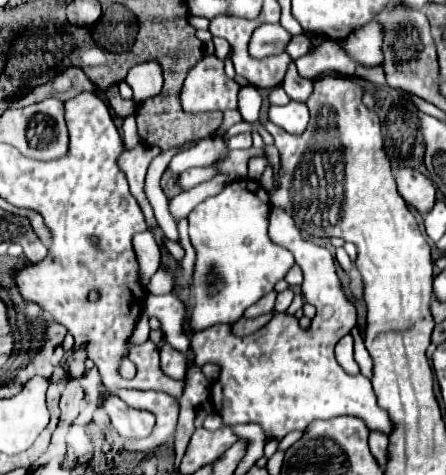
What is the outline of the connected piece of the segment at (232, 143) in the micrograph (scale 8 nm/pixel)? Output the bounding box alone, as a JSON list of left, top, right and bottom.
[228,132,252,150]

